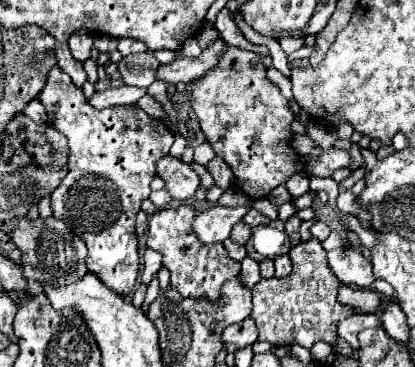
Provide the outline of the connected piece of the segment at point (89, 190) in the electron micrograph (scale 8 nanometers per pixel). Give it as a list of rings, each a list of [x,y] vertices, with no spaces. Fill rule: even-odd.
[[[57,66],[49,72],[49,80],[39,96],[47,112],[55,110],[53,126],[61,130],[69,138],[69,174],[61,180],[61,184],[51,194],[51,208],[53,216],[67,222],[67,226],[73,230],[73,234],[85,238],[89,256],[87,256],[87,268],[91,274],[97,274],[97,278],[115,294],[127,296],[133,292],[139,272],[139,254],[137,254],[137,234],[135,234],[135,216],[141,210],[141,202],[149,198],[151,194],[151,180],[157,174],[157,162],[169,154],[169,148],[173,144],[173,134],[163,126],[163,122],[149,118],[143,110],[135,108],[133,104],[127,106],[111,106],[97,110],[87,104],[87,98],[83,92],[73,86],[71,78],[57,70]]]

